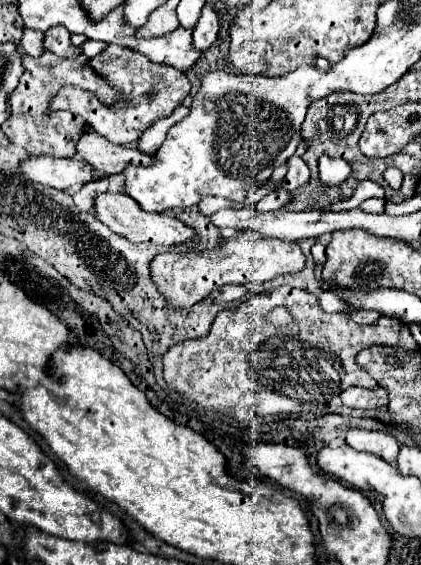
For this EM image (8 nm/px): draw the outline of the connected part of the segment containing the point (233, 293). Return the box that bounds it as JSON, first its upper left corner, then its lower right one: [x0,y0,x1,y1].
[216,285,247,302]

